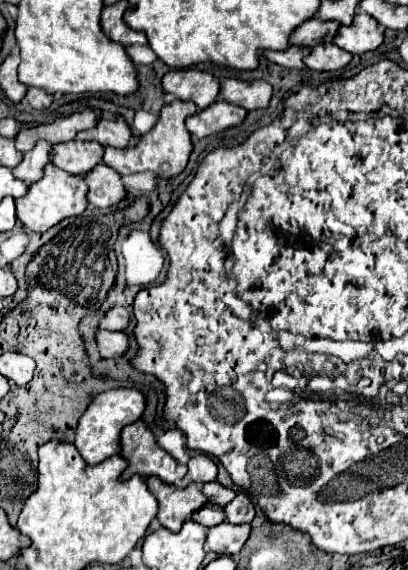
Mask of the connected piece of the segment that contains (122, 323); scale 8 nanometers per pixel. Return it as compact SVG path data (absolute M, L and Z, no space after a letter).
M123 306L111 308L103 318L101 318L101 328L103 330L113 330L113 332L125 332L129 326L129 312Z

